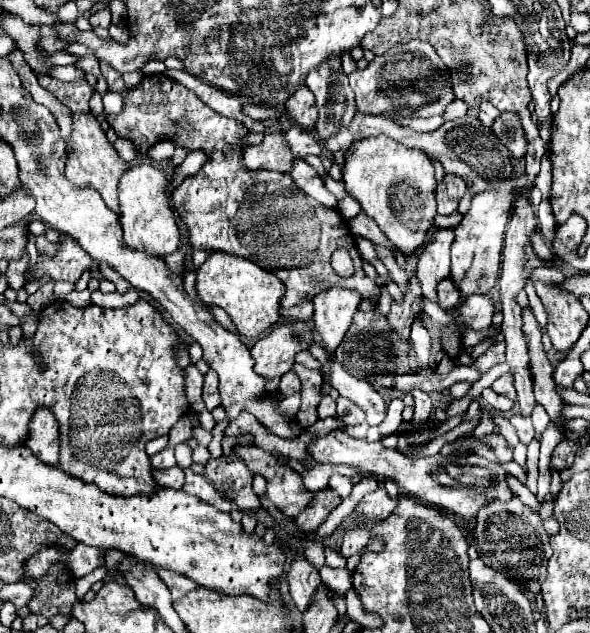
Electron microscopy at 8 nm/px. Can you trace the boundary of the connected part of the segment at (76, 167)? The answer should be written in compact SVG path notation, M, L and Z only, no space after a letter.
M37 77L37 79L39 79L41 87L51 91L69 109L71 119L73 119L71 139L67 143L65 177L69 181L73 181L75 185L93 185L99 191L99 195L103 197L103 201L107 203L107 207L117 211L117 183L119 183L119 177L129 169L129 165L119 159L117 151L113 149L113 145L107 141L103 129L99 127L99 121L95 119L93 113L89 113L89 97L93 95L93 89L89 87L89 83L85 79L73 81L73 83L63 83L63 81L57 81L51 77Z

